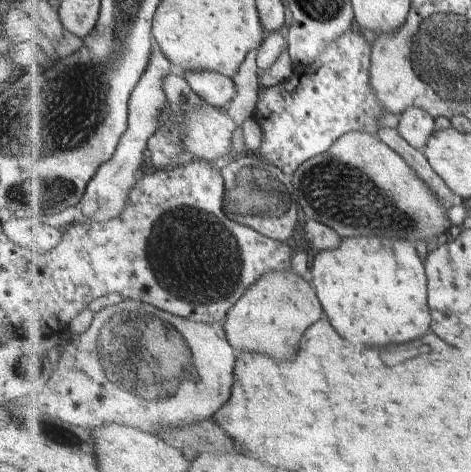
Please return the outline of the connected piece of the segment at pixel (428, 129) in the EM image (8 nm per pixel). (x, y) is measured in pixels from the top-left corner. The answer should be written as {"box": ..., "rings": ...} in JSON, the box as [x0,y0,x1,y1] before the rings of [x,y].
{"box":[397,106,436,150],"rings":[[[415,106],[398,117],[397,130],[411,146],[423,150],[436,132],[434,119],[428,111]]]}

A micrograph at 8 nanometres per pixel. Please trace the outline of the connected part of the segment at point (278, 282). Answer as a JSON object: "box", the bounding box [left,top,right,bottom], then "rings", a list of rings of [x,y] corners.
{"box":[225,271,325,360],"rings":[[[289,271],[263,276],[233,306],[225,320],[228,340],[237,355],[243,352],[277,356],[277,360],[293,360],[299,352],[301,338],[313,324],[325,318],[324,308],[308,275],[300,278]]]}

